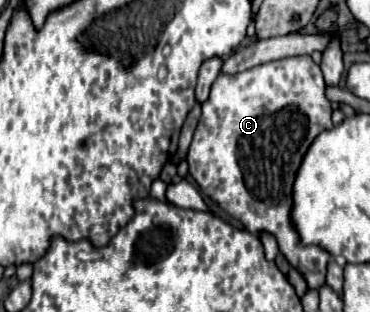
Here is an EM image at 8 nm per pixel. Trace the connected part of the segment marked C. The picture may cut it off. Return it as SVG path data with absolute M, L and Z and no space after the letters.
M311 55L285 57L251 67L243 73L221 73L211 85L209 99L203 103L203 115L187 153L189 173L197 181L201 193L215 201L231 217L239 219L247 231L271 233L277 239L285 259L303 275L309 289L319 289L319 285L325 283L329 253L315 245L301 245L299 235L289 219L293 203L291 193L305 151L321 131L331 127L331 103L325 97L325 81L319 65L311 59Z

